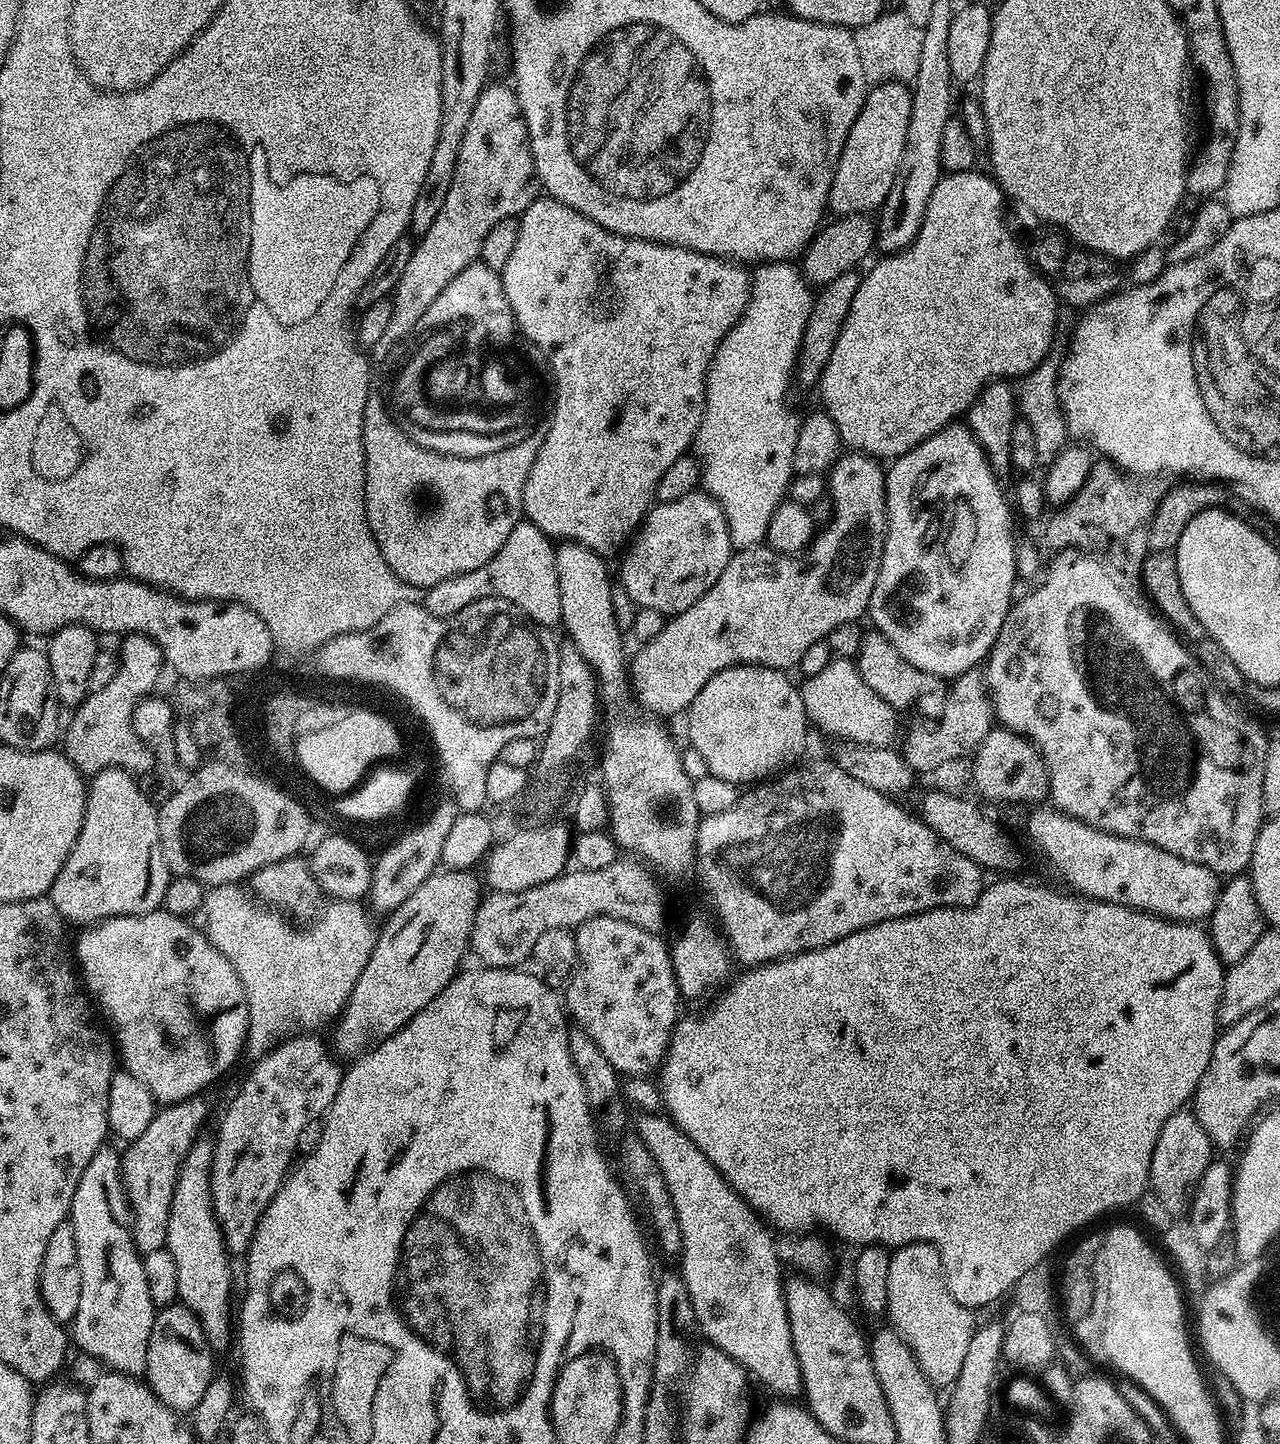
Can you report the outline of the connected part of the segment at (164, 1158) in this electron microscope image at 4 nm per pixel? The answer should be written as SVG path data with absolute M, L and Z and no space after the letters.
M203 1095L191 1096L180 1104L169 1104L157 1111L155 1118L146 1126L145 1132L138 1134L123 1149L120 1162L120 1176L124 1180L124 1192L128 1196L128 1206L132 1210L132 1241L141 1254L153 1252L166 1245L166 1226L170 1222L170 1206L176 1189L176 1179L182 1162L201 1135L200 1127L208 1120L208 1104Z

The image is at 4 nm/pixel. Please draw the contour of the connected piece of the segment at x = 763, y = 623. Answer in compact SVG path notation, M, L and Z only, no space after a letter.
M849 451L847 454L841 455L840 459L832 465L830 475L827 477L830 501L832 503L831 520L823 525L822 530L817 531L812 543L803 552L795 556L787 556L781 552L775 552L773 548L767 546L745 548L737 551L732 559L729 560L726 570L722 570L718 582L714 582L714 586L710 586L710 590L706 590L706 594L702 594L702 598L698 598L698 602L694 602L694 606L690 606L690 610L679 612L676 616L671 617L665 623L662 634L650 638L650 642L641 644L635 649L637 651L636 657L633 660L631 657L630 660L630 688L634 693L635 703L643 711L657 718L676 716L679 712L680 715L687 713L691 703L694 702L694 698L698 697L698 692L702 690L710 678L714 678L720 671L739 664L756 664L781 670L795 669L799 665L802 654L806 654L806 649L809 646L814 646L814 642L827 640L830 630L835 630L836 627L842 626L842 622L859 621L861 619L860 615L863 617L867 613L870 594L874 594L874 582L878 582L878 570L882 566L884 539L888 533L885 475L886 472L882 467L881 461L871 456L866 456L863 452Z

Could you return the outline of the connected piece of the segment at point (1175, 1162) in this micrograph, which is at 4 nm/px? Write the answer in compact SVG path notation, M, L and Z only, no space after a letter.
M1181 1110L1166 1118L1166 1126L1162 1126L1158 1142L1154 1146L1154 1154L1150 1158L1148 1183L1150 1190L1158 1196L1173 1218L1183 1217L1191 1208L1198 1182L1202 1174L1206 1174L1206 1166L1213 1159L1212 1139L1206 1134L1206 1130L1202 1130L1195 1111Z

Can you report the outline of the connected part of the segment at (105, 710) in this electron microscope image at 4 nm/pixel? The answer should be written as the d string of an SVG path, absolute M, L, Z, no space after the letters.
M125 635L124 640L118 647L118 659L120 665L114 674L114 678L110 678L110 682L106 686L102 686L102 690L97 692L89 692L85 700L81 704L75 705L72 721L67 721L66 727L62 732L62 751L68 760L76 767L85 777L91 778L96 773L106 770L107 768L121 768L133 774L141 774L140 772L148 772L154 768L152 751L144 745L142 738L138 738L138 734L134 730L134 710L138 706L138 702L144 699L153 691L152 688L156 684L156 679L160 676L160 671L165 671L166 661L162 650L153 642L149 636L133 636Z

